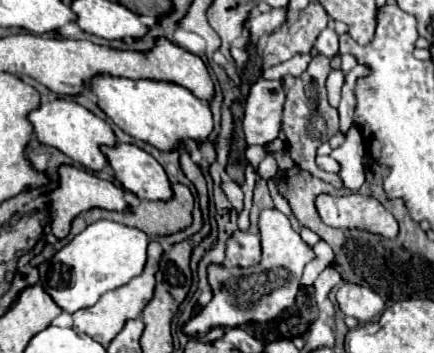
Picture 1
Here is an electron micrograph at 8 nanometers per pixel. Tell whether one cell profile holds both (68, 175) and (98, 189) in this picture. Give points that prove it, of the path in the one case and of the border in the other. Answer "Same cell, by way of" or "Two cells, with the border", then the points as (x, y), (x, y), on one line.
Same cell, by way of (84, 178)

